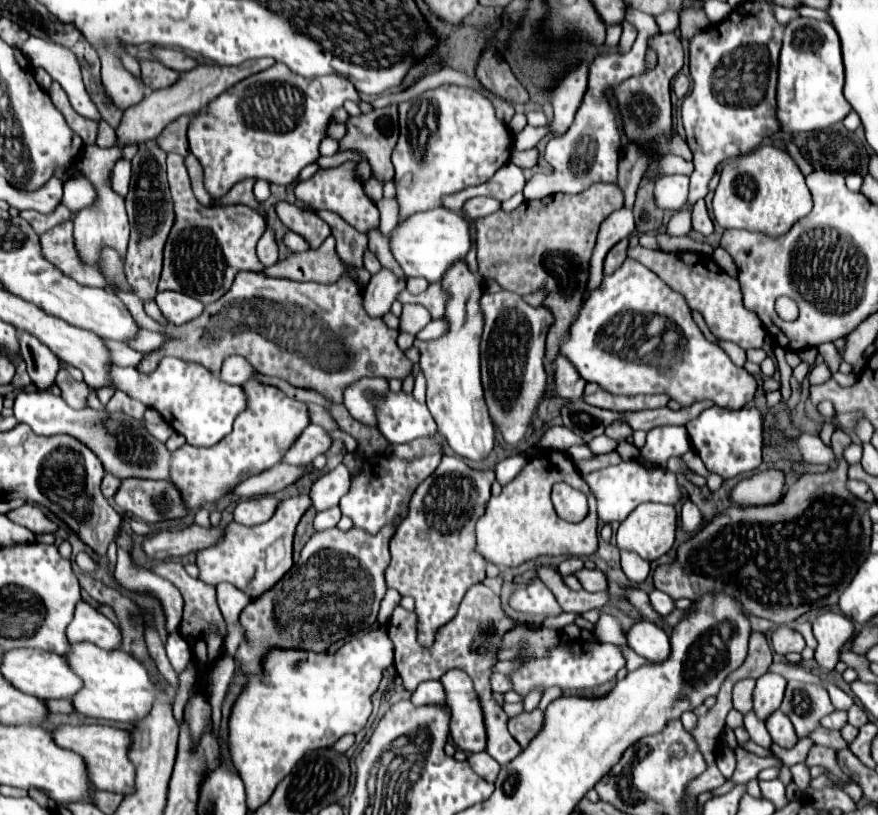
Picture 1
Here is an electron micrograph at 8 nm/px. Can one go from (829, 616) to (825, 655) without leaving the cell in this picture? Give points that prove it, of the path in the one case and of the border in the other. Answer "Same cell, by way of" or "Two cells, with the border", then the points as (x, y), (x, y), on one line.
Same cell, by way of (827, 636)

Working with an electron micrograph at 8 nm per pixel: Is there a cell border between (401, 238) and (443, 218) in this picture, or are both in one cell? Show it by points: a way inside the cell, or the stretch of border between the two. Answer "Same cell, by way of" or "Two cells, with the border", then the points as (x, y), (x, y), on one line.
Same cell, by way of (441, 214)

